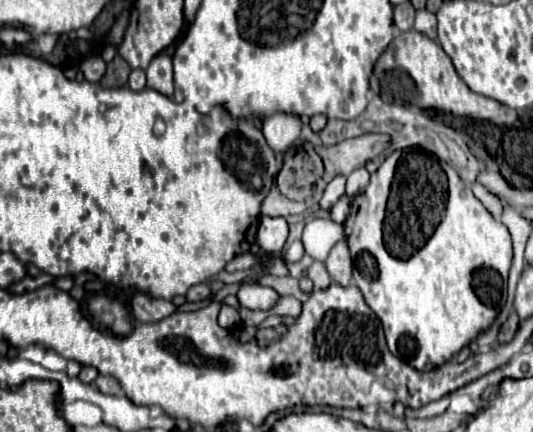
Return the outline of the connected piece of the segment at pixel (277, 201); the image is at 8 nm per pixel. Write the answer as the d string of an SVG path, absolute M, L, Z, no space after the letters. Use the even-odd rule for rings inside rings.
M272 186L270 194L262 202L262 216L290 216L290 214L302 214L304 210L306 208L302 204L284 198L276 186Z

